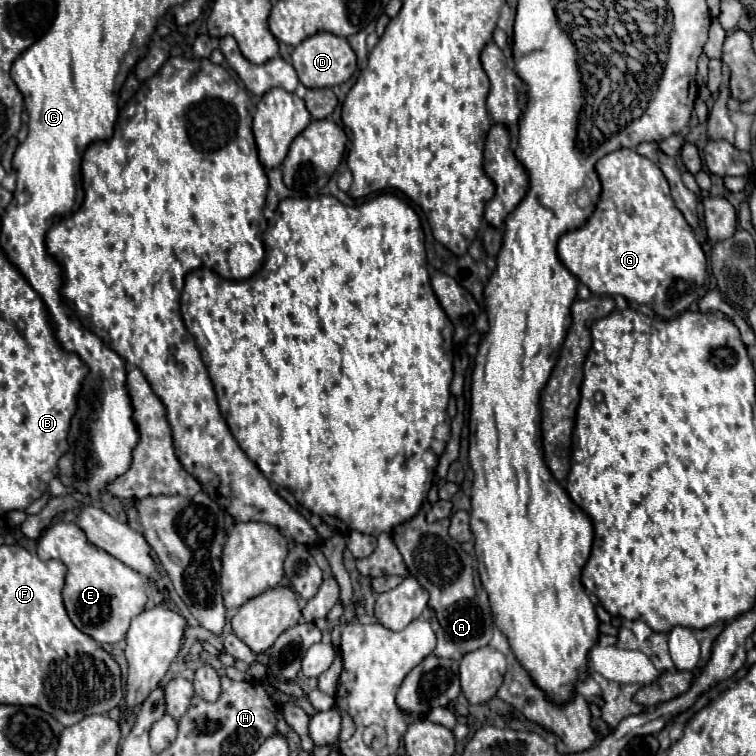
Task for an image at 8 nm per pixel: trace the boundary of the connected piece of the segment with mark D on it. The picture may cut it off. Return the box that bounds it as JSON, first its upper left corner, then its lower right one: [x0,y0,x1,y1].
[293,32,357,88]

